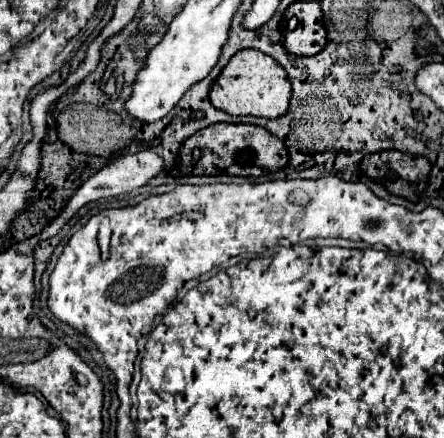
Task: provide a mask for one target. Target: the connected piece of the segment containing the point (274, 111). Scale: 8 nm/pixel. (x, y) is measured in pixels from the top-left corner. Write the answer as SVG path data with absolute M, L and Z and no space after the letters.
M240 50L236 52L230 62L224 66L224 72L212 84L210 102L228 112L232 116L264 116L264 118L278 118L286 112L290 102L290 82L276 60L262 54L260 50Z

